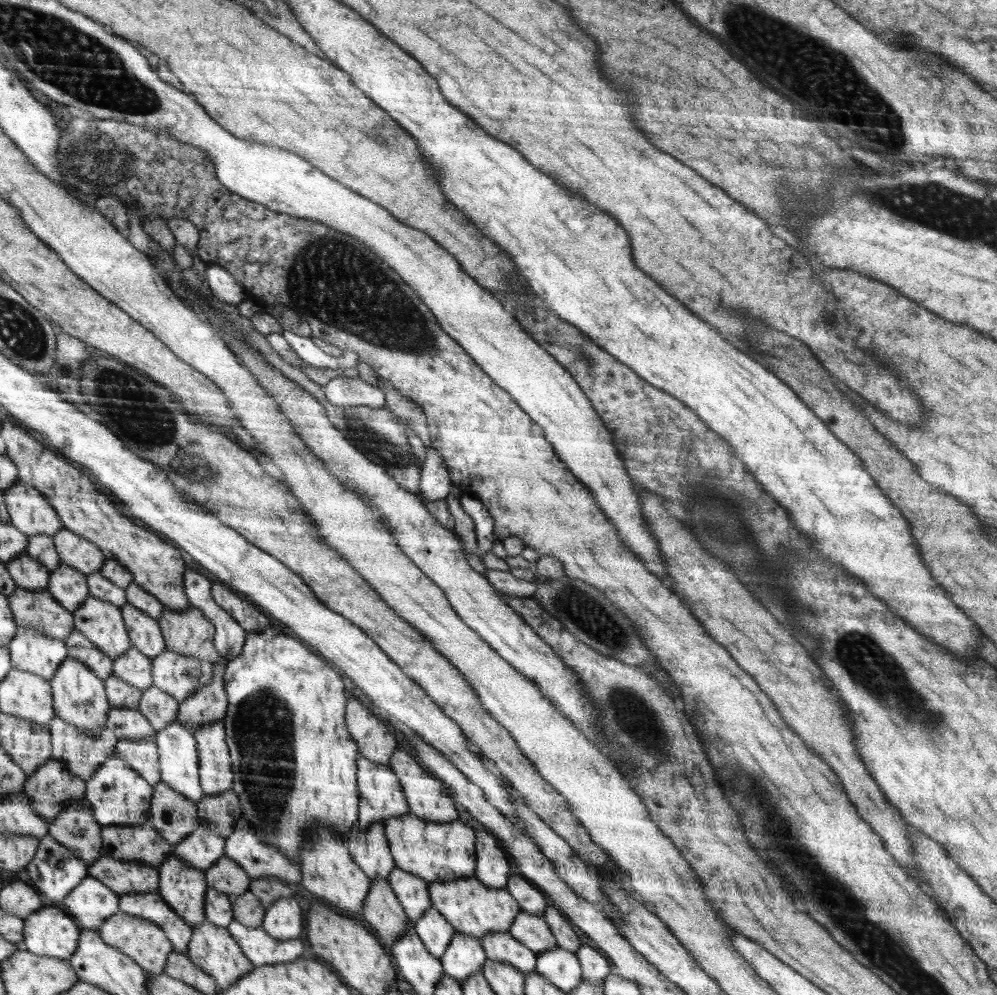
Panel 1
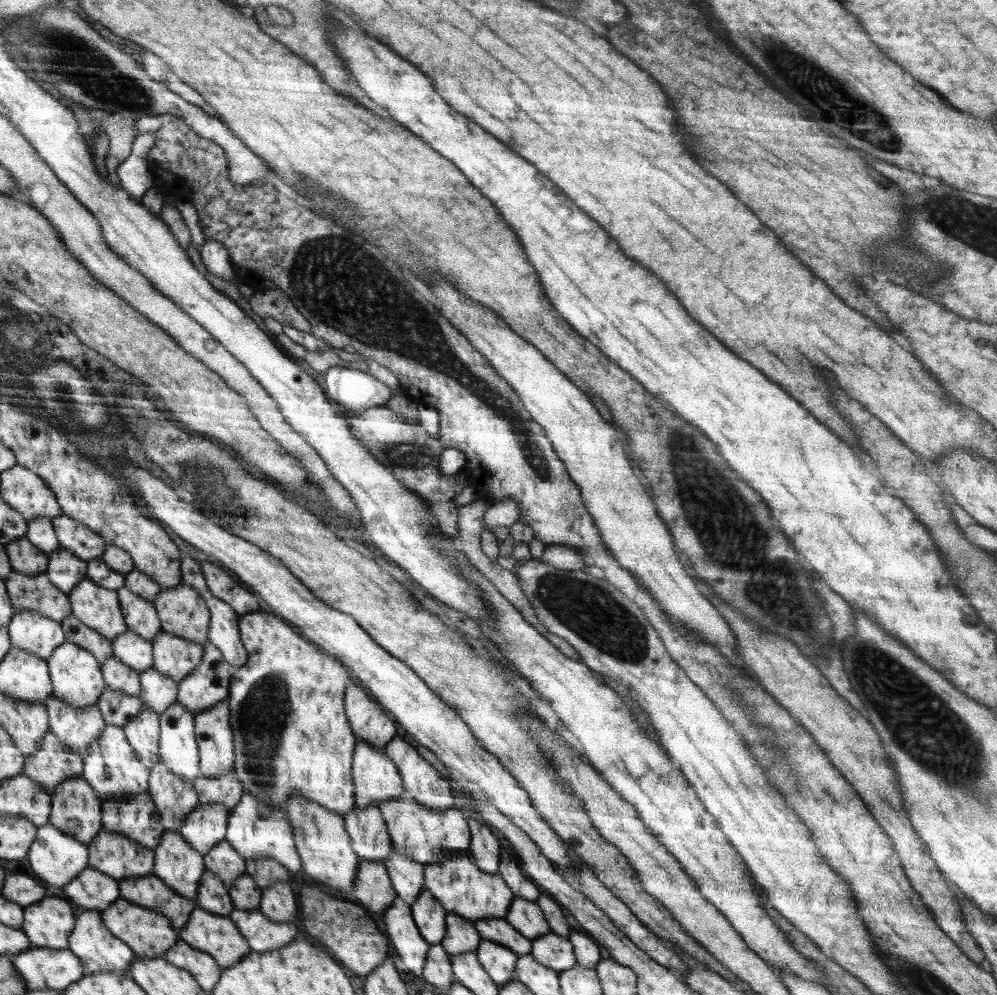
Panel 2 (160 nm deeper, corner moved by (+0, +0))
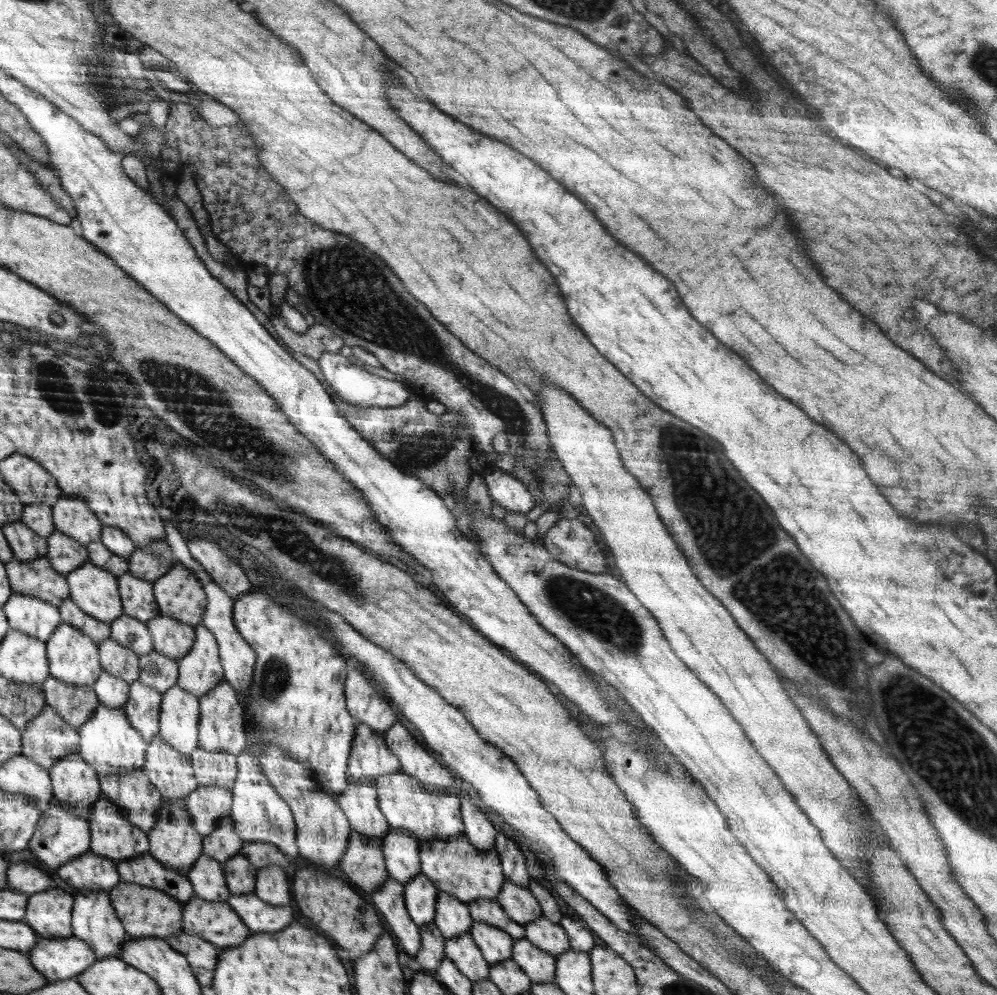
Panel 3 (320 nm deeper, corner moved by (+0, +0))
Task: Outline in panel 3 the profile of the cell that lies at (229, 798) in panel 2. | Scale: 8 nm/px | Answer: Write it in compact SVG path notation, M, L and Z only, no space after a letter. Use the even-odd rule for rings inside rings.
M197 748L189 758L198 785L218 785L231 790L238 772L236 757L229 752L209 753Z

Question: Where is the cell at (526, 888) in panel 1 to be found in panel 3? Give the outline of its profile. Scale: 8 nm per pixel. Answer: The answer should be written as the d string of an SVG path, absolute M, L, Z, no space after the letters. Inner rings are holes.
M497 832L493 848L502 858L503 873L506 880L528 888L531 877L526 871L526 859L522 851L518 849L518 845L503 833Z

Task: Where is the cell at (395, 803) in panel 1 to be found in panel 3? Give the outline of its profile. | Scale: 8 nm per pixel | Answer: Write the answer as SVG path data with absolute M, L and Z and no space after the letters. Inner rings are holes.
M360 723L357 735L349 752L347 773L352 785L372 783L380 776L394 775L402 771L399 757L386 743L386 737L372 730L366 723Z

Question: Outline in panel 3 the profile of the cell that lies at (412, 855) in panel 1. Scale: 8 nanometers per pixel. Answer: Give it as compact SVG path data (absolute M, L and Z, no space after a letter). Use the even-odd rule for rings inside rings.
M403 771L394 775L380 776L376 780L375 790L378 806L392 829L410 831L421 841L452 839L465 834L462 800L456 796L455 792L448 796L436 796L435 793L424 789L420 780Z

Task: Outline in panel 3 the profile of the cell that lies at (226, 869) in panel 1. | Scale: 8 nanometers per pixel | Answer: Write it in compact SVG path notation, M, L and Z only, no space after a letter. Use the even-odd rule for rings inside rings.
M229 816L224 817L218 821L212 832L203 838L203 853L224 864L230 857L240 853L242 843L233 820Z

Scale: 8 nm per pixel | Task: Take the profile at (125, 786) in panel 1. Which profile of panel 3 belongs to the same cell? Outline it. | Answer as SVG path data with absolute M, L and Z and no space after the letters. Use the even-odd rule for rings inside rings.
M100 705L94 716L78 729L79 755L91 764L98 775L126 775L140 771L146 764L147 742L130 721L122 708Z

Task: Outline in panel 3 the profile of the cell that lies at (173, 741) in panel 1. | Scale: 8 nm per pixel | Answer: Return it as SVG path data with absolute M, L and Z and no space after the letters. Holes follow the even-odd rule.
M177 684L163 692L159 712L159 735L188 758L198 748L200 718L199 697Z

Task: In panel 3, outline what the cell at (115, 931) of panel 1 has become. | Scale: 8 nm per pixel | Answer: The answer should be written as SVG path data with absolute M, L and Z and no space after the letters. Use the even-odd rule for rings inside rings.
M127 882L118 884L108 893L115 912L130 938L156 937L166 940L167 936L179 934L183 930L183 905L168 893Z

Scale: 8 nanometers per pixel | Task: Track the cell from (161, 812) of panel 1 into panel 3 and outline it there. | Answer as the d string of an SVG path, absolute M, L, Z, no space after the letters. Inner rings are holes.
M159 734L149 740L146 750L146 764L142 768L151 783L162 793L163 802L178 803L196 791L198 781L195 779L195 769L183 752L178 752L167 743Z

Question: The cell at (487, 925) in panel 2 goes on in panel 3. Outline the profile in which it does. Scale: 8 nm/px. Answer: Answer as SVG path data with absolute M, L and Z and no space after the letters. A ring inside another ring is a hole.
M478 899L476 902L470 902L467 905L474 921L495 926L507 932L513 940L526 938L526 929L523 925L513 921L511 916L508 916L508 913L504 912L502 905L497 900Z

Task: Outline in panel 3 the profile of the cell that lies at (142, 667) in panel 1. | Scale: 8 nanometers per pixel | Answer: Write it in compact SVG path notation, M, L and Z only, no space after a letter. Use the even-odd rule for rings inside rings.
M123 612L122 616L114 619L110 625L112 638L132 650L136 656L152 652L153 638L143 622Z

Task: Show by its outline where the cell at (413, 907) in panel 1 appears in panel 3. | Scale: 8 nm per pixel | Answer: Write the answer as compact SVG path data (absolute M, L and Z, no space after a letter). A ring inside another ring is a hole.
M390 828L382 838L387 871L392 879L403 885L420 872L418 842L412 835L410 831Z

